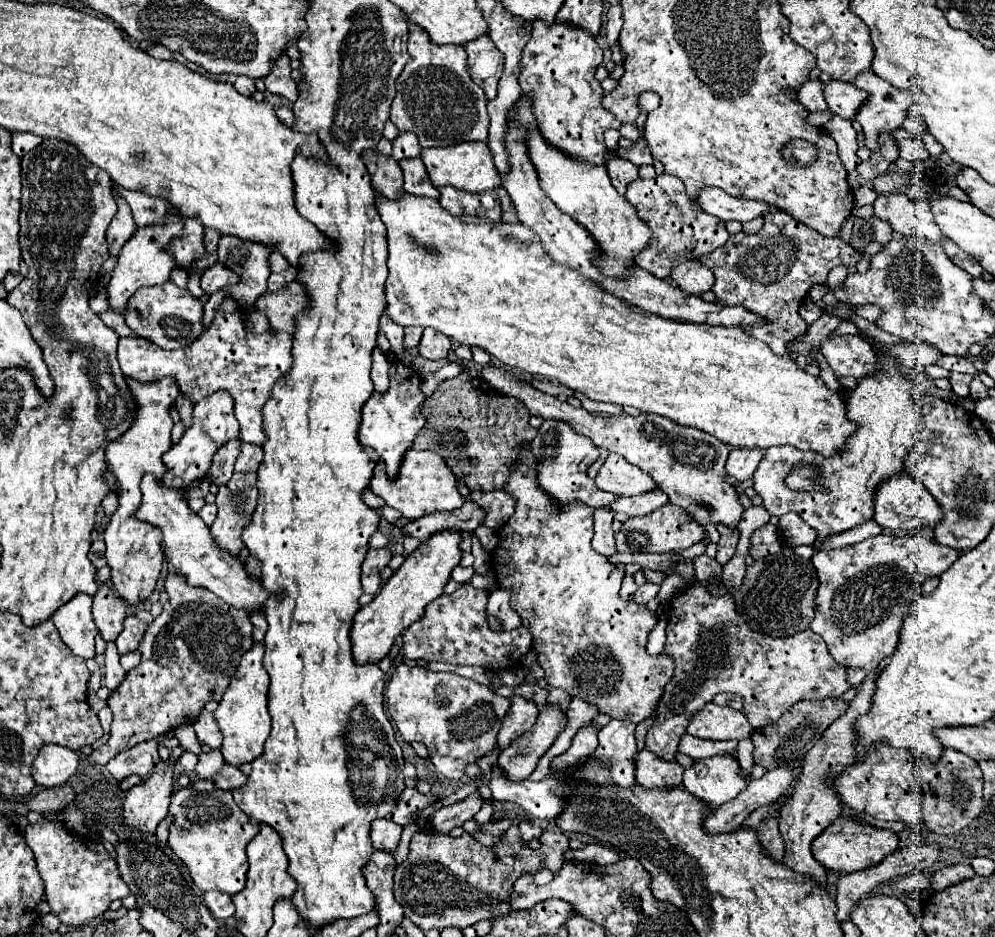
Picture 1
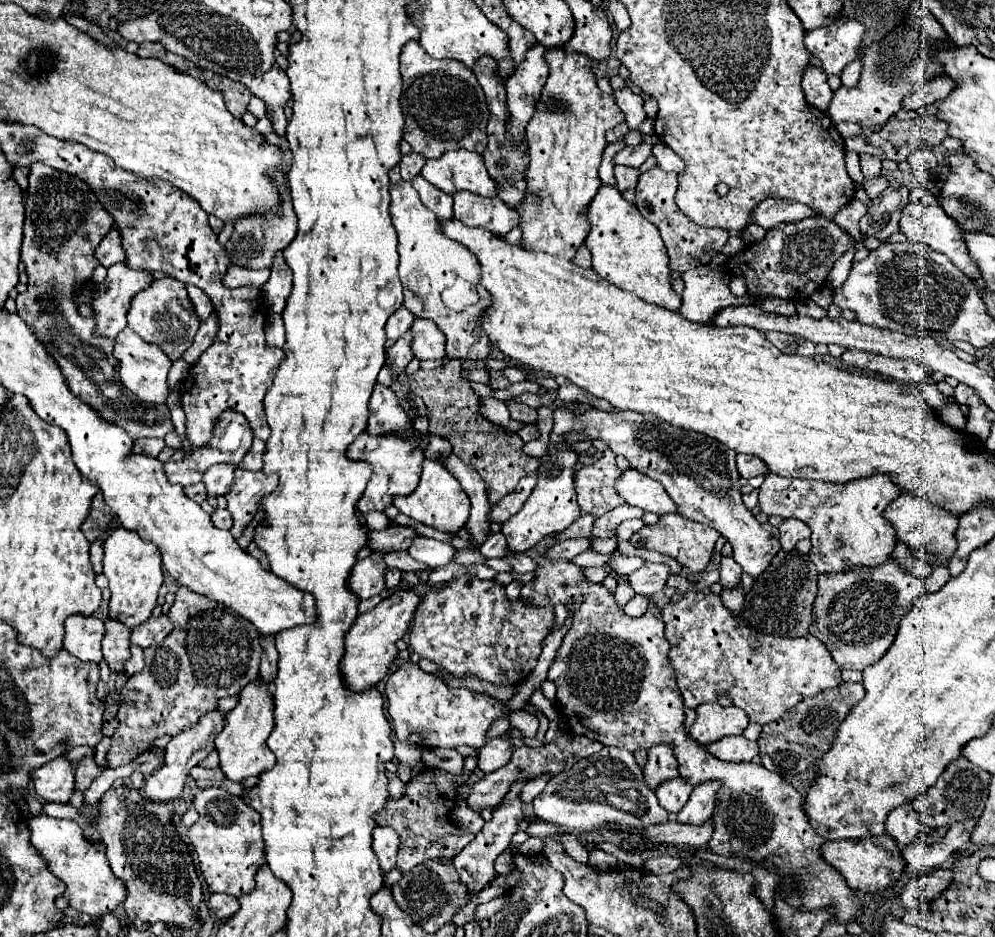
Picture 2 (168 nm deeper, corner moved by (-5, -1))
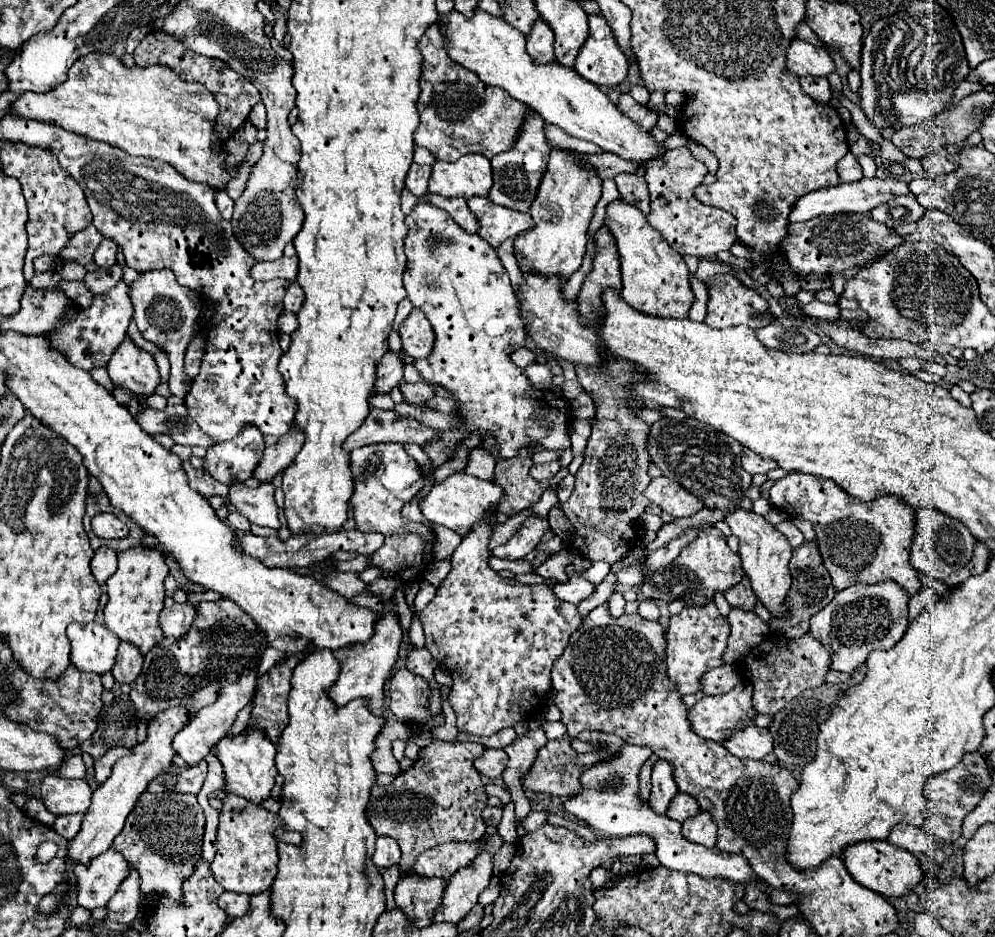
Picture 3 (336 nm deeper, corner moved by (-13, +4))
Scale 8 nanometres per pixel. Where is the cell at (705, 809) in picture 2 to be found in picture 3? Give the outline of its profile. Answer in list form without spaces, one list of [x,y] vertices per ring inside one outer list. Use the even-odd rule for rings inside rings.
[[[700,809],[696,817],[690,817],[682,823],[682,835],[688,841],[714,847],[716,845],[716,823],[712,821],[710,813],[706,809]]]

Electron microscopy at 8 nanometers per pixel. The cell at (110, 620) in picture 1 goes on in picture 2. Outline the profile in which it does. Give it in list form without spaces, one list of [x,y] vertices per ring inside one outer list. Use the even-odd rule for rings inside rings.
[[[106,620],[102,652],[108,668],[114,674],[124,672],[124,662],[130,658],[130,630],[118,620]]]

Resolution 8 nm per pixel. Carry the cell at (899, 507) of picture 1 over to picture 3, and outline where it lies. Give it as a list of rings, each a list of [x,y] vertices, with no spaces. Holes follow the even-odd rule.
[[[916,509],[916,533],[912,537],[912,557],[914,569],[928,573],[932,579],[944,581],[950,573],[958,571],[970,561],[970,551],[974,549],[974,535],[958,519],[940,513],[936,509]]]

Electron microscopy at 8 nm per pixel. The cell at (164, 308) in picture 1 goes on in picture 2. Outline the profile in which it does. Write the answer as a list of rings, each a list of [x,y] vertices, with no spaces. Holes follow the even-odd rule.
[[[174,278],[152,280],[150,288],[138,292],[132,298],[132,306],[128,310],[128,328],[134,330],[142,340],[150,344],[158,344],[158,348],[162,348],[162,352],[166,352],[166,356],[172,362],[182,358],[182,354],[190,348],[198,332],[198,326],[200,320],[188,298],[186,286]]]

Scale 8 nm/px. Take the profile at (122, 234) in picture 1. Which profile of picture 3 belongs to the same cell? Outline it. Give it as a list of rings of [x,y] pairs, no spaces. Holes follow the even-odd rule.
[[[104,239],[94,253],[94,263],[98,267],[110,267],[116,263],[116,253],[118,253],[118,243],[112,239]]]

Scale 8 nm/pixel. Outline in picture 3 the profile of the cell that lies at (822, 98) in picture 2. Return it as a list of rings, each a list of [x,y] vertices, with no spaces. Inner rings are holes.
[[[794,39],[788,47],[786,67],[796,73],[798,77],[814,75],[814,77],[828,77],[836,71],[832,57],[826,53],[824,47],[812,47],[800,39]]]

